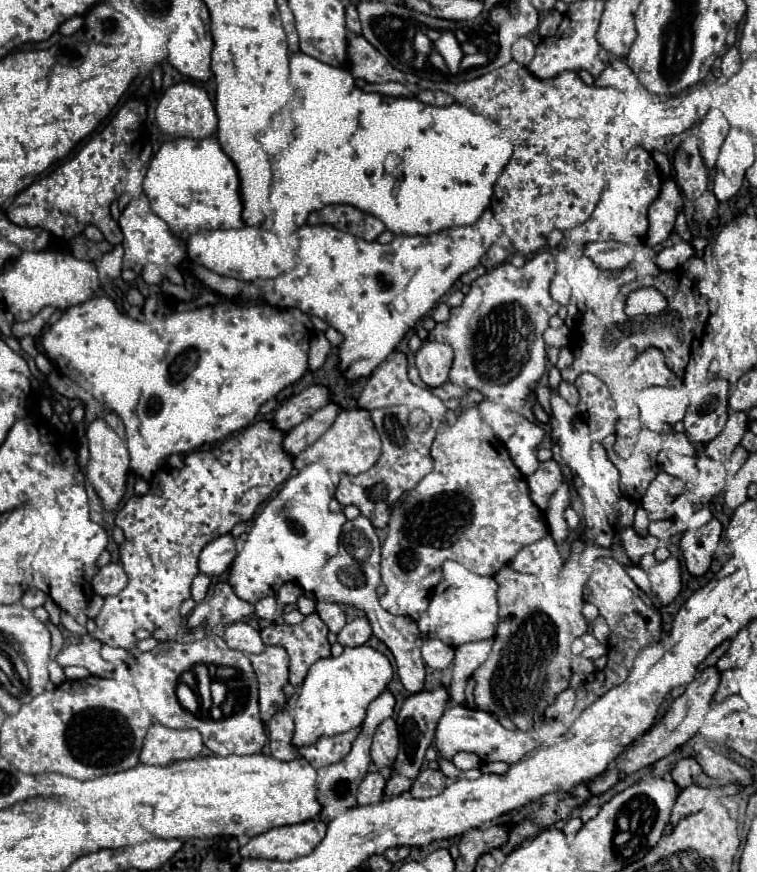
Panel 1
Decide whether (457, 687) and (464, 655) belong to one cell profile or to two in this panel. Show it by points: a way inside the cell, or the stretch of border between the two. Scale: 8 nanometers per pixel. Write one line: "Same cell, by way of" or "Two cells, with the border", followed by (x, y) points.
Same cell, by way of (460, 671)

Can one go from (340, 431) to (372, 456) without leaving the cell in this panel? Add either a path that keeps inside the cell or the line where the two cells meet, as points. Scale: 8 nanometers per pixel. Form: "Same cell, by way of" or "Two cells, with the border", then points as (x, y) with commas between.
Same cell, by way of (345, 454), (363, 464)

